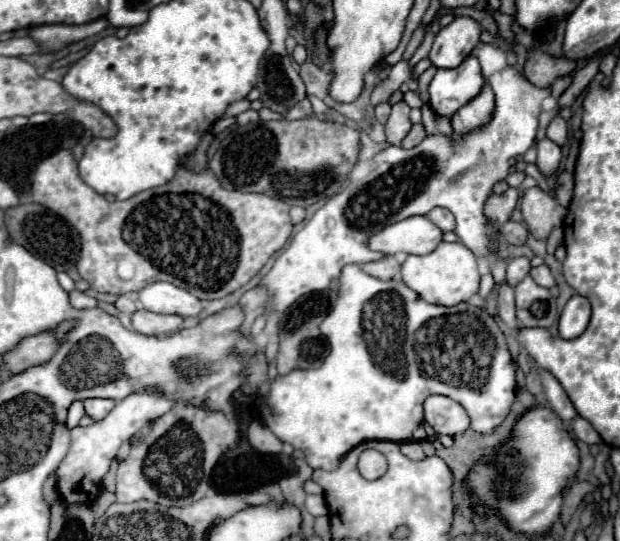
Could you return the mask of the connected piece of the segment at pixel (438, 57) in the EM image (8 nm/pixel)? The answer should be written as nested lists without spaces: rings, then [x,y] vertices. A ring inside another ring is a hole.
[[[455,17],[453,23],[437,33],[429,53],[431,63],[439,69],[461,65],[479,43],[481,31],[481,25],[473,17]]]

